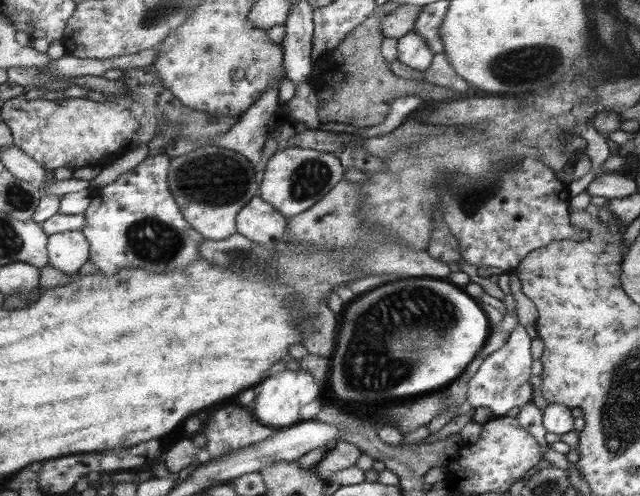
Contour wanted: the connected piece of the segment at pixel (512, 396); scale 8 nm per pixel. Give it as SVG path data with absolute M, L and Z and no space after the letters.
M521 324L512 329L505 343L484 357L476 368L475 373L467 382L466 401L470 407L485 407L492 411L492 417L500 418L513 407L520 408L532 401L531 384L529 384L529 366L532 357L530 352L530 338Z

